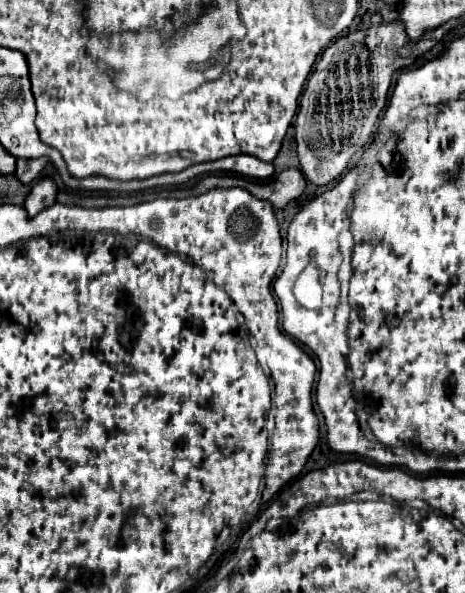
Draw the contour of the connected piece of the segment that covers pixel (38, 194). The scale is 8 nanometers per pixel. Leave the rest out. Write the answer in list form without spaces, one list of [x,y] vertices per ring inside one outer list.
[[[41,178],[29,192],[29,196],[25,198],[25,210],[27,210],[27,218],[39,214],[41,210],[49,208],[55,204],[55,196],[57,196],[57,186],[53,184],[51,178]]]

